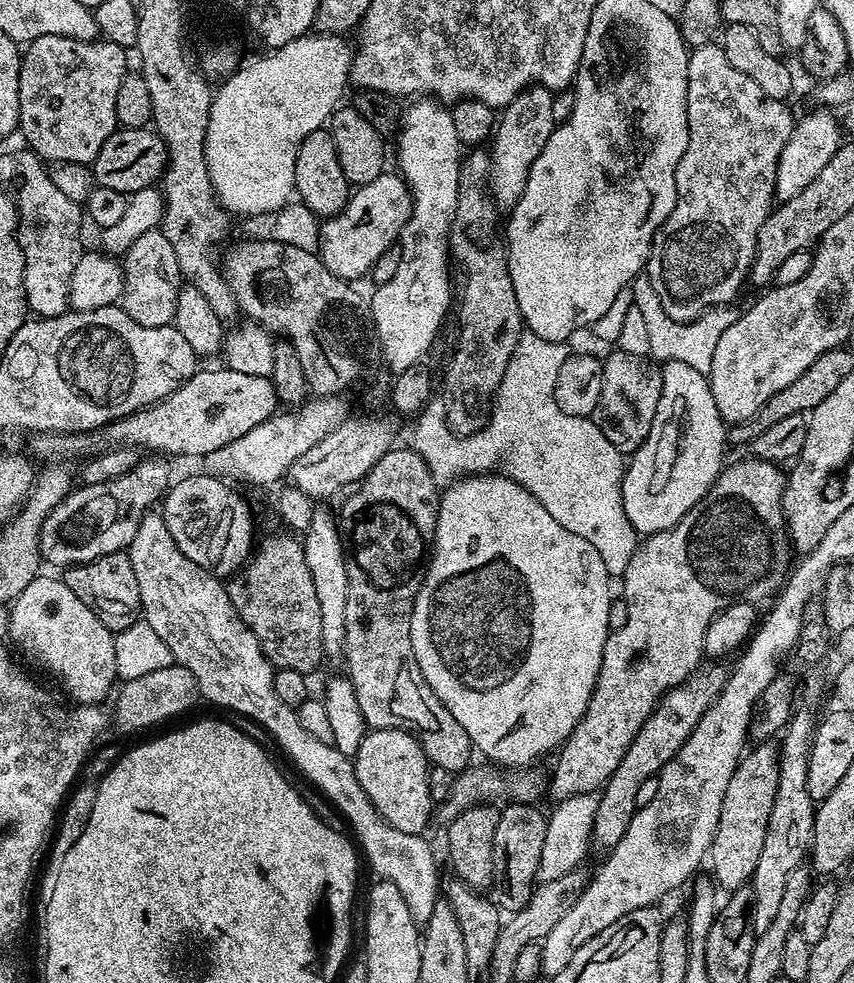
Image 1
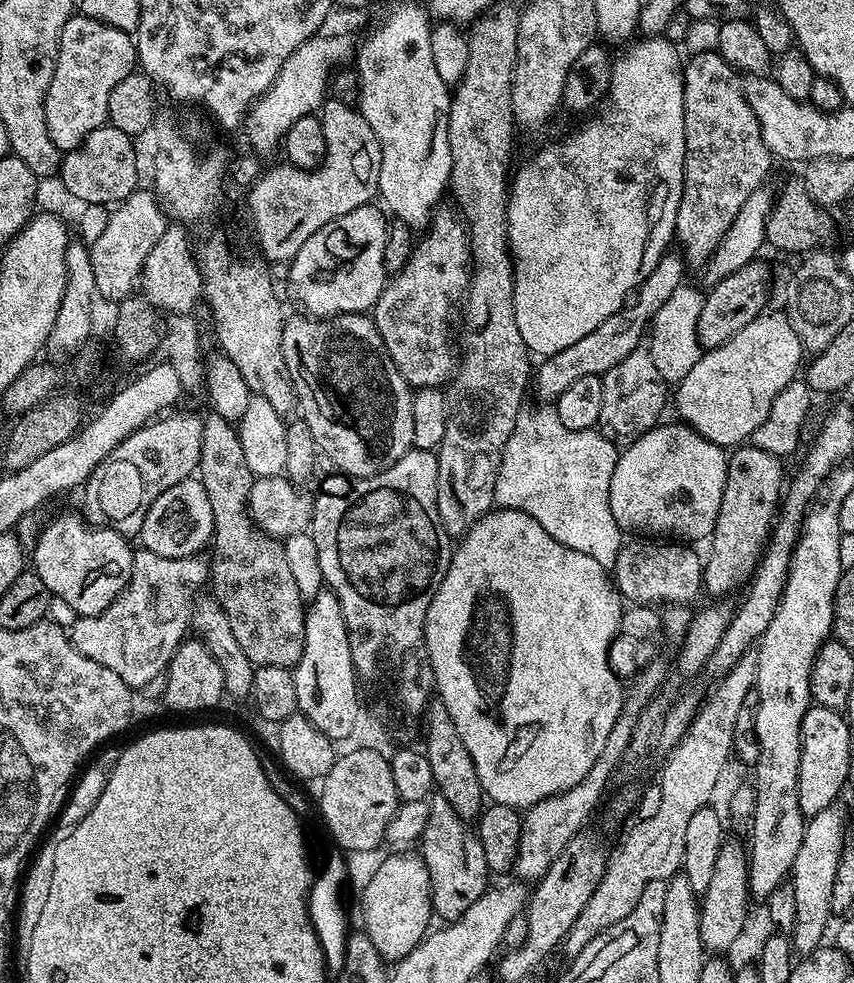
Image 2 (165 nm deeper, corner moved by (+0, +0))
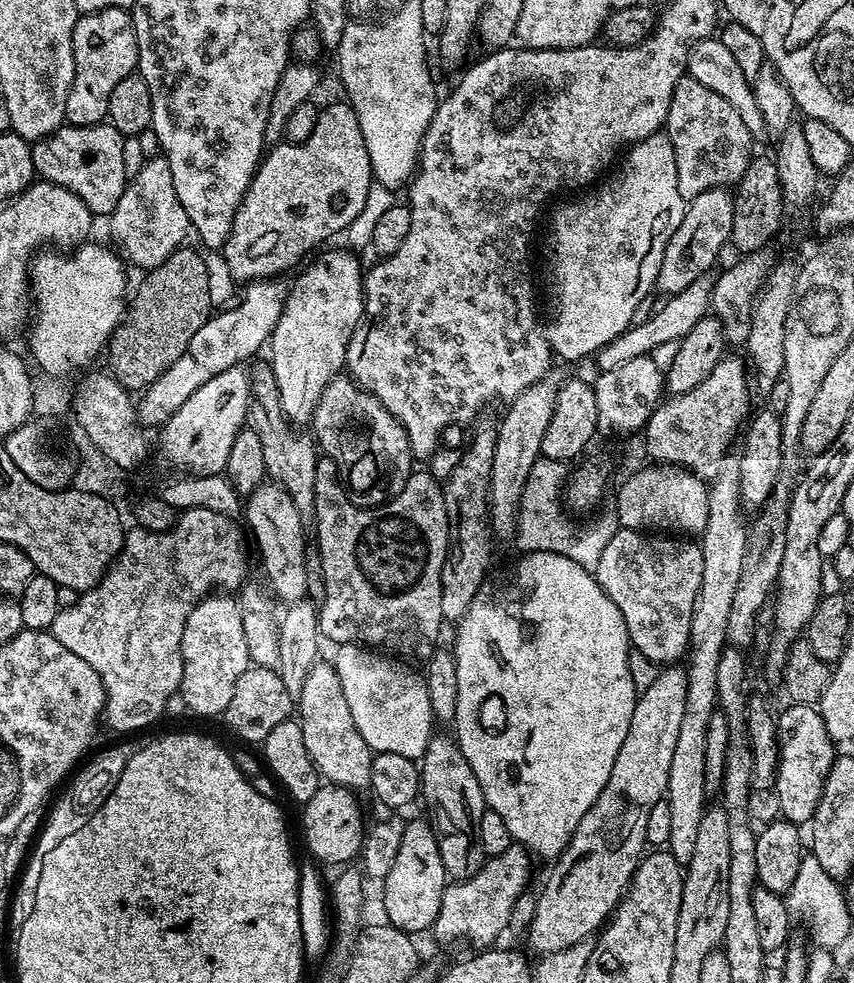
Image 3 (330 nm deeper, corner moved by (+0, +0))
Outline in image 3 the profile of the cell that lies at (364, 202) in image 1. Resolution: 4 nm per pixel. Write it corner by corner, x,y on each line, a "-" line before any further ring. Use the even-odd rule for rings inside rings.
321,251
313,264
305,263
299,269
300,277
291,281
282,318
274,326
270,363
281,413
293,425
311,421
322,390
345,367
348,343
364,312
364,272
353,253
345,251

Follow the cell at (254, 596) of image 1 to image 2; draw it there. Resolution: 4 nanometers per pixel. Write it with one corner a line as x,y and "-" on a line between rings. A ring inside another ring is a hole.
212,414
209,417
204,420
202,450
196,472
206,490
212,512
214,558
210,560
210,580
215,590
213,593
223,606
238,646
242,647
242,652
253,667
278,666
291,670
301,660
305,650
306,602
291,573
283,543
266,535
247,515
247,498
254,477
242,451
239,431
231,421
221,416

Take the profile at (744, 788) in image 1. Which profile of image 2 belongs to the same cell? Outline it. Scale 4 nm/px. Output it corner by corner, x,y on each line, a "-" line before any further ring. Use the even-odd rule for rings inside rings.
726,842
718,850
718,859
714,862
714,878
710,886
706,886
699,901
702,946
708,954
728,954
724,952
735,946
748,920
748,848
740,844

